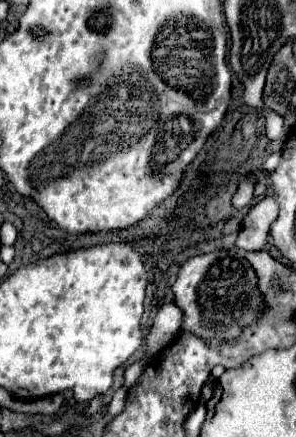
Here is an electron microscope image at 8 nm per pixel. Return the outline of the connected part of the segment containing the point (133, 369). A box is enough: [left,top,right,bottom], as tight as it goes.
[123,360,147,390]

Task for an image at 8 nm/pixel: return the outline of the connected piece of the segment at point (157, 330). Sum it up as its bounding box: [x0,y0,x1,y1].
[143,302,183,356]

